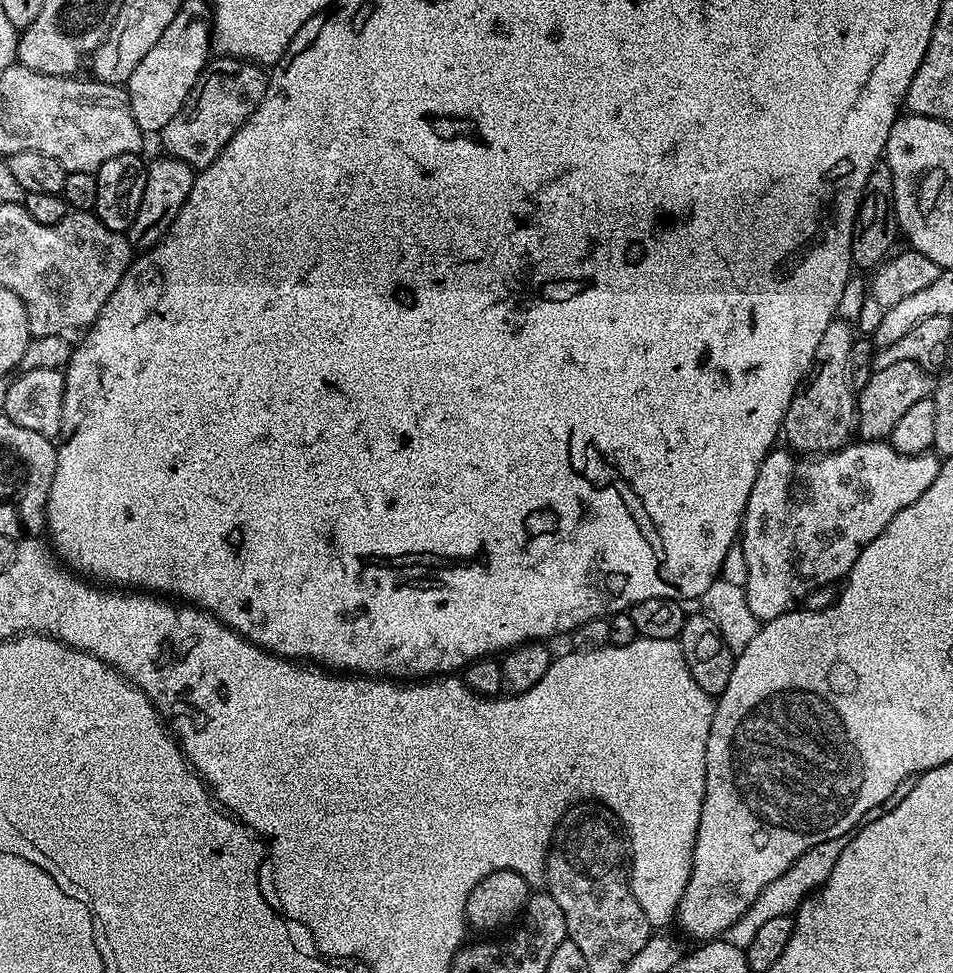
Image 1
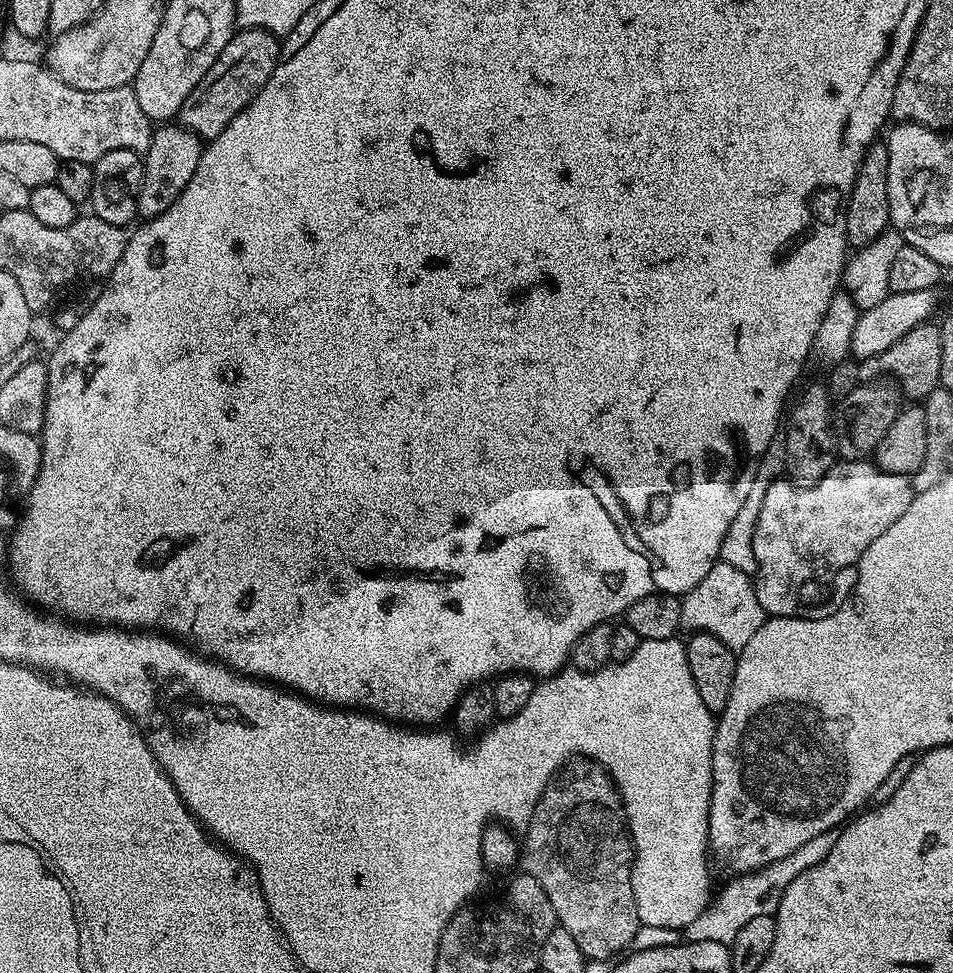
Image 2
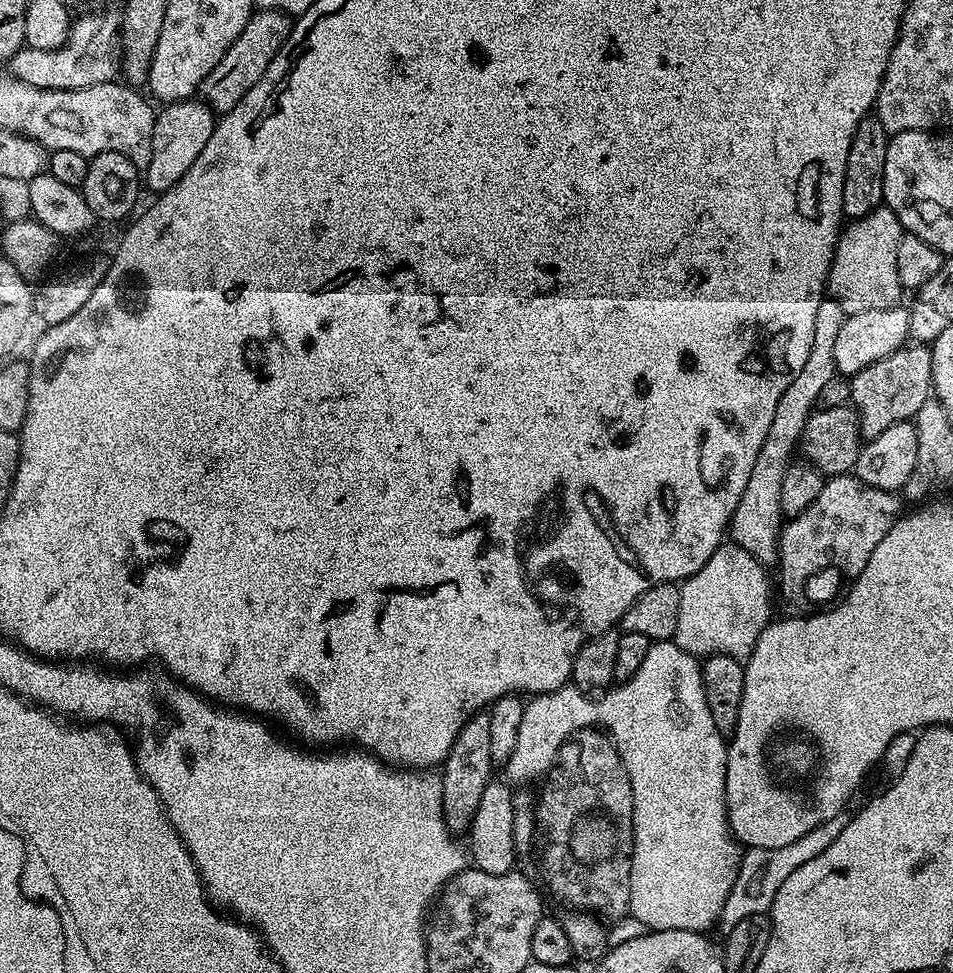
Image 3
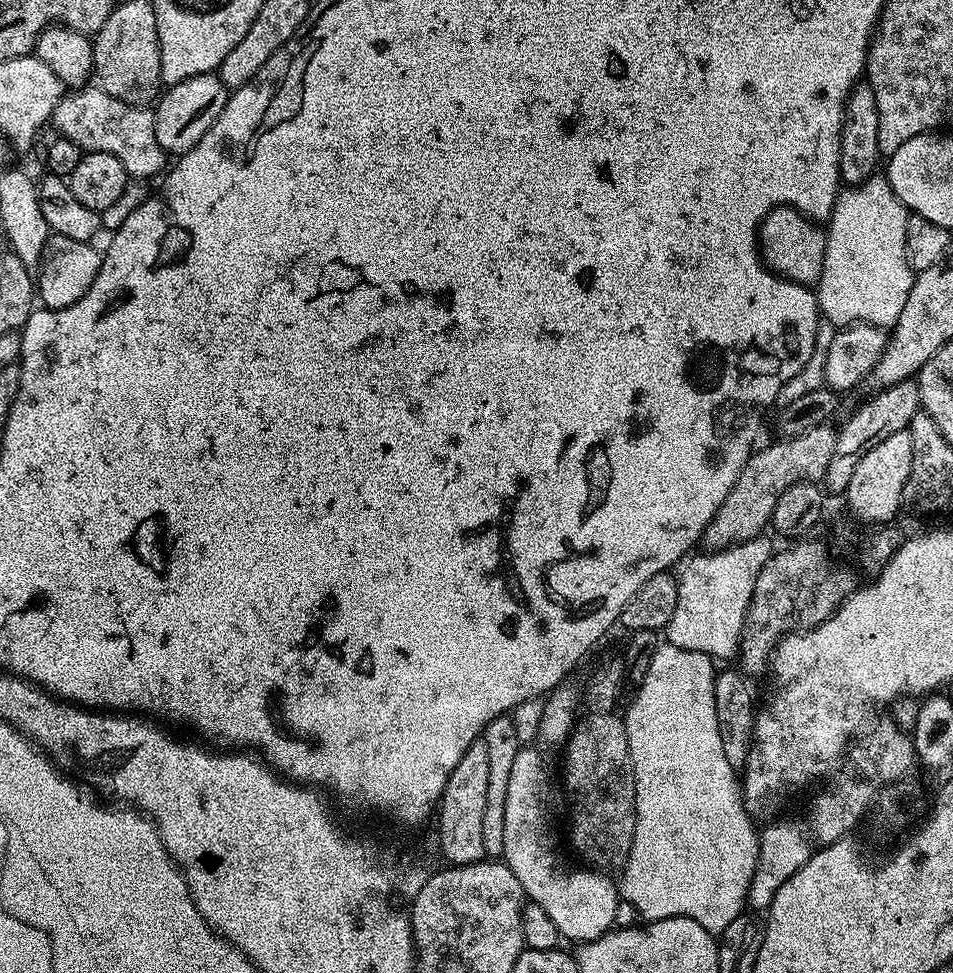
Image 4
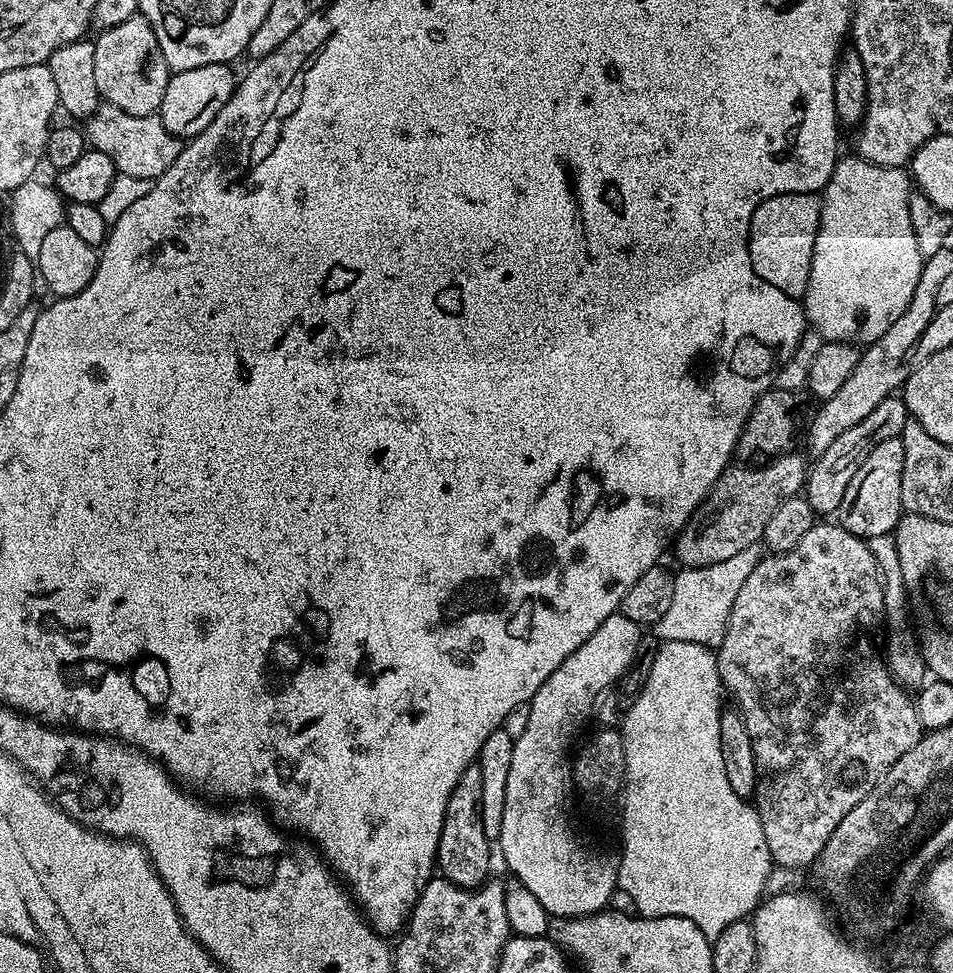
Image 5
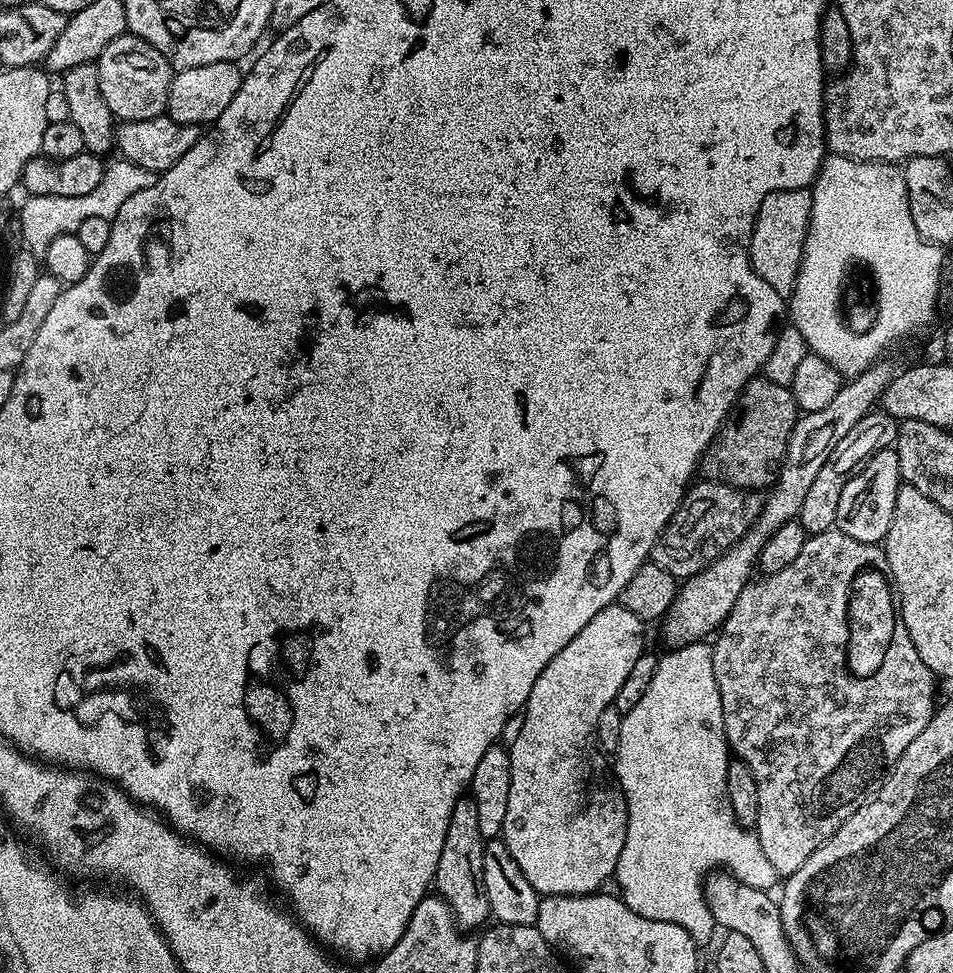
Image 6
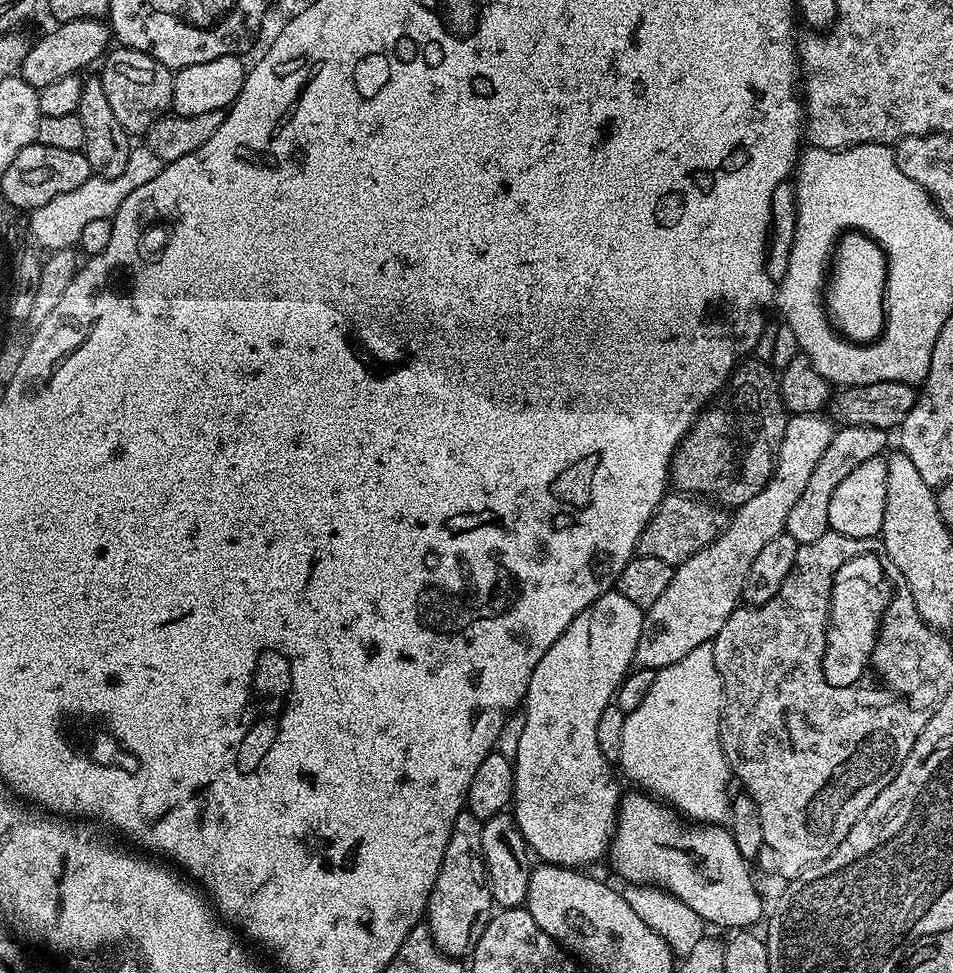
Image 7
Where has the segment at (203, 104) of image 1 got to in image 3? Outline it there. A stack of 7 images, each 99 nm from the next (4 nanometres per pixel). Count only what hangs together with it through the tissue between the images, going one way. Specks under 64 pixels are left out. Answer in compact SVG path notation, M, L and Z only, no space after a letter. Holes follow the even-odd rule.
M275 8L253 11L242 34L238 34L230 50L222 54L218 66L214 66L214 70L210 70L210 74L206 74L206 78L200 84L199 95L203 97L213 113L229 112L234 110L234 106L238 106L238 102L242 102L244 95L259 82L262 74L266 74L270 62L274 62L280 47L287 42L288 35L292 32L292 25L293 21L288 13Z

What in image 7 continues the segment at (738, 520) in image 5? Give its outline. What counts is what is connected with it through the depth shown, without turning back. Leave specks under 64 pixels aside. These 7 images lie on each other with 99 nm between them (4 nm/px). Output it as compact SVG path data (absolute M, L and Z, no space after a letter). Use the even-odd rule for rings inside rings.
M668 494L657 506L656 513L650 518L646 530L642 530L636 551L641 556L662 558L662 562L673 566L686 562L698 550L710 546L724 533L726 523L725 509L704 498L693 498L687 494Z

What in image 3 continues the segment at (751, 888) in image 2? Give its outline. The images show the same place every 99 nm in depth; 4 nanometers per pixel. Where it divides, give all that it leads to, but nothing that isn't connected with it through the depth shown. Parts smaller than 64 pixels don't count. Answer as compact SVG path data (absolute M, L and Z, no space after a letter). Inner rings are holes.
M840 813L834 815L822 825L816 826L809 833L802 835L797 841L790 842L787 846L747 849L741 855L740 867L737 868L734 886L731 887L730 894L727 895L726 902L723 904L723 914L720 919L720 924L723 925L722 928L730 929L742 921L743 918L753 914L769 913L783 882L786 882L798 866L810 862L811 858L816 858L818 854L826 850L830 842L834 842L842 830L845 829L847 821L847 815Z

